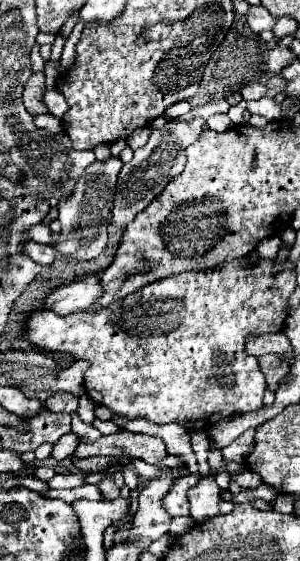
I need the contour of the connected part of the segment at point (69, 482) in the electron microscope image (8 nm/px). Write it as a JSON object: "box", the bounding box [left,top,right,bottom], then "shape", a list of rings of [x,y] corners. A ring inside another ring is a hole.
{"box":[49,472,85,488],"shape":[[[75,472],[75,474],[55,474],[55,478],[49,480],[51,488],[77,488],[85,484],[85,474]]]}

